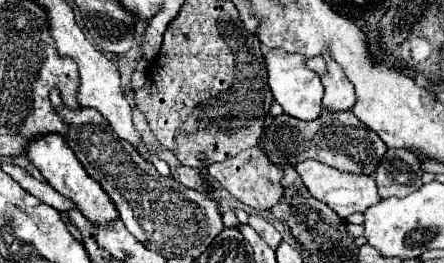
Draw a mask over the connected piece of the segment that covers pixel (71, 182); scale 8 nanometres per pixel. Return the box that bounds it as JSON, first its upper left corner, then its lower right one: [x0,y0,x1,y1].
[26,135,118,227]

